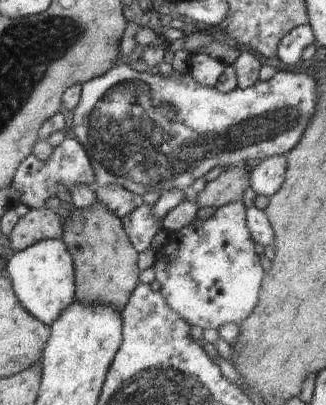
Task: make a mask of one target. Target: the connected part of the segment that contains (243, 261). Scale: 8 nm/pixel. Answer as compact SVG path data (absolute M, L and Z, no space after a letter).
M230 203L220 208L217 208L215 214L208 218L207 220L201 220L198 216L193 219L193 222L181 228L181 230L177 230L176 232L169 232L167 243L163 244L161 248L155 250L155 263L152 266L153 272L155 272L155 278L161 284L160 294L164 296L165 300L167 300L167 304L169 304L169 308L173 310L177 314L177 316L181 316L182 320L188 323L189 326L199 326L202 329L219 329L221 326L225 324L235 324L239 325L243 323L243 320L246 320L251 316L251 312L255 310L257 307L257 302L259 299L259 294L261 291L261 286L264 278L264 269L261 265L260 256L255 252L255 242L253 236L251 236L251 232L249 232L249 228L247 228L246 222L246 208L242 203Z

